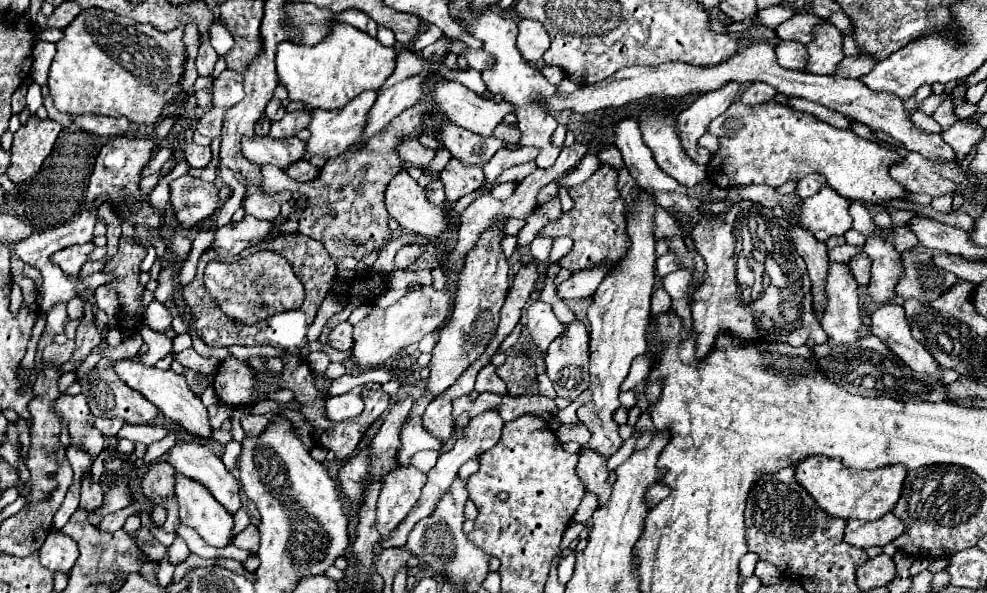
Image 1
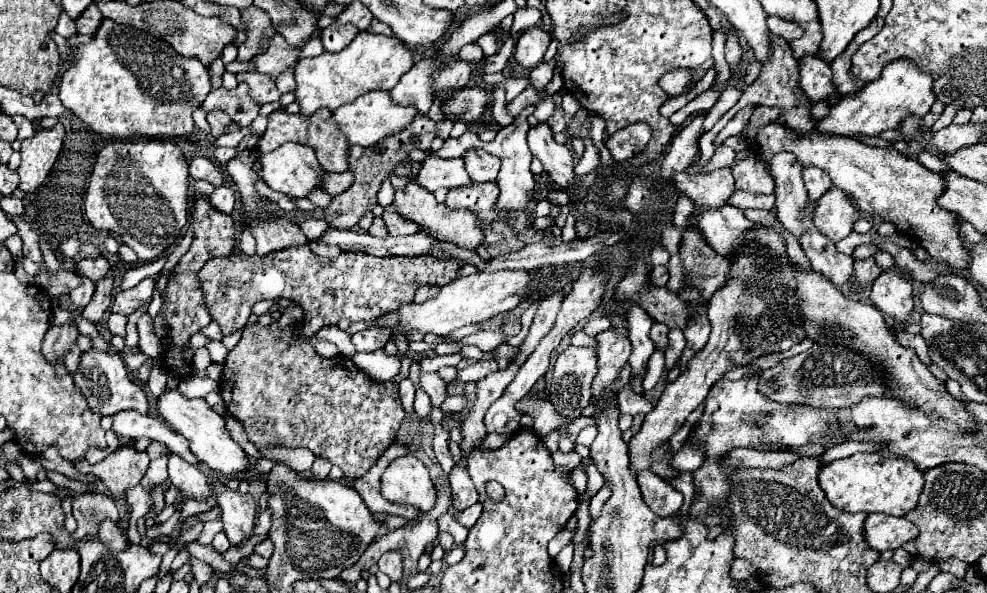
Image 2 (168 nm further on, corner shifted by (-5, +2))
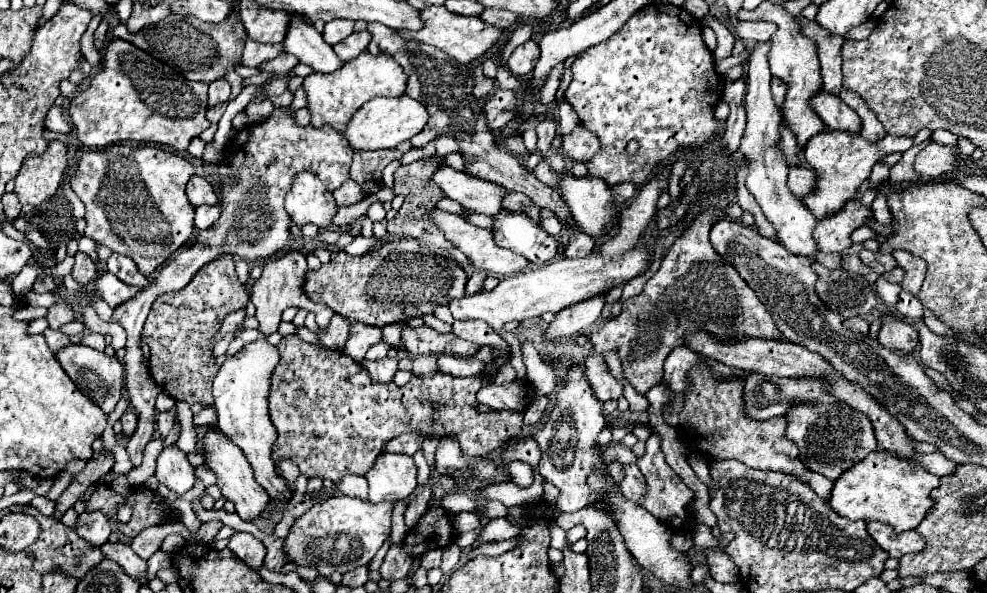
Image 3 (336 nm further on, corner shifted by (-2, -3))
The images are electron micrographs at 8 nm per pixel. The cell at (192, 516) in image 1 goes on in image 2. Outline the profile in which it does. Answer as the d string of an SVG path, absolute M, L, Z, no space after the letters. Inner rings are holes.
M169 455L169 479L171 483L181 489L185 497L197 499L197 501L207 501L209 499L209 483L207 477L201 473L199 467L189 465L177 455Z

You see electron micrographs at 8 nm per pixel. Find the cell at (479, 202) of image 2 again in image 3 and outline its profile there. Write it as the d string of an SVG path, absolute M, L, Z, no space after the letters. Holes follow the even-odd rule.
M502 208L502 212L498 212L498 216L492 216L492 232L494 232L494 240L498 246L518 252L520 256L528 258L534 264L544 264L556 256L558 240L554 236L550 236L548 232L544 232L540 228L540 224L532 222L526 214L520 214L520 212L514 214L514 212Z

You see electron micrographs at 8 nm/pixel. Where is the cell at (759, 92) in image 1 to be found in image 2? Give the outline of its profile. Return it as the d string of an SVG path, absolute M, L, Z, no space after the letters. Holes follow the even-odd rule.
M749 105L749 107L745 107L745 109L741 109L723 129L721 129L721 133L717 135L717 139L715 139L715 147L719 145L719 143L723 143L727 137L731 137L731 135L739 135L743 129L745 129L745 125L747 125L747 121L749 121L749 115L751 115L751 111L753 111L753 105Z

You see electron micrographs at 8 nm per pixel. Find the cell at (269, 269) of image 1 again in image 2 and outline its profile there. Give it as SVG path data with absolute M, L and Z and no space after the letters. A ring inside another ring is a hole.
M291 305L287 307L287 311L279 317L279 321L275 321L273 325L269 327L261 327L259 323L253 323L253 325L247 325L245 331L243 331L243 339L239 341L239 345L229 351L229 357L225 361L225 367L223 367L223 377L221 377L221 383L219 383L219 391L221 391L221 397L227 405L227 411L239 419L245 427L245 433L247 433L247 439L257 447L257 449L265 449L265 447L275 447L275 445L283 445L283 447L305 447L309 451L313 451L315 457L323 457L323 459L329 459L333 465L337 465L345 477L349 479L355 479L355 477L361 477L369 471L369 467L377 461L377 457L391 445L391 441L395 441L395 435L399 431L399 425L405 417L405 411L401 407L401 399L399 399L399 385L395 381L385 381L385 383L379 383L379 381L371 381L349 357L343 357L343 355L335 355L335 359L323 359L315 353L313 345L309 343L307 337L301 337L293 331L295 325L299 325L303 321L303 311L299 305Z

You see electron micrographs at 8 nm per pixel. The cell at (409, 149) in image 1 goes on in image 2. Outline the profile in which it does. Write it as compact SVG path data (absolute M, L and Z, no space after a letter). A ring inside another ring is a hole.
M431 155L421 165L423 167L419 171L417 183L431 193L437 191L439 187L455 189L455 187L471 185L463 159L439 159L439 157Z

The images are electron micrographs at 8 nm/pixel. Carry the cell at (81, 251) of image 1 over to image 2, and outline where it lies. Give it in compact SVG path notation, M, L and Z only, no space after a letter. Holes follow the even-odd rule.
M99 255L99 257L95 257L95 259L83 259L83 261L79 261L77 265L75 265L83 275L87 275L93 283L97 283L99 279L103 279L107 273L109 273L109 261L103 257L103 255Z

